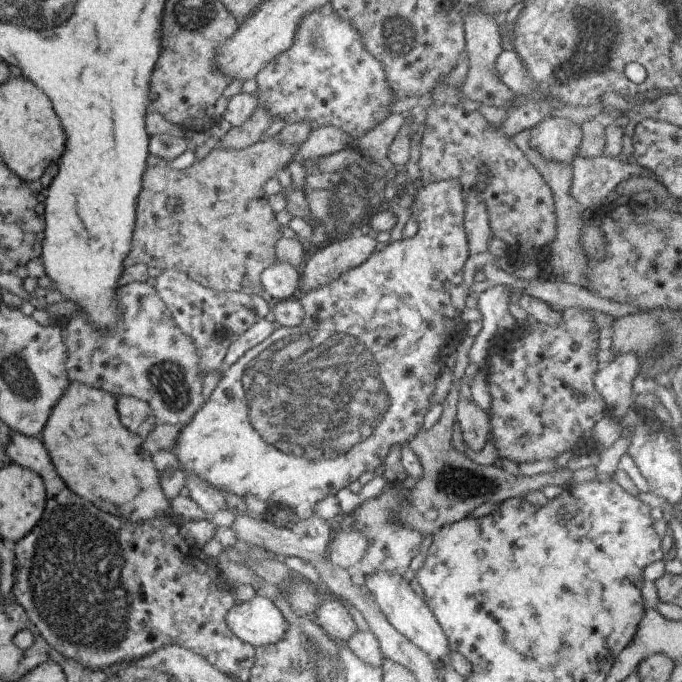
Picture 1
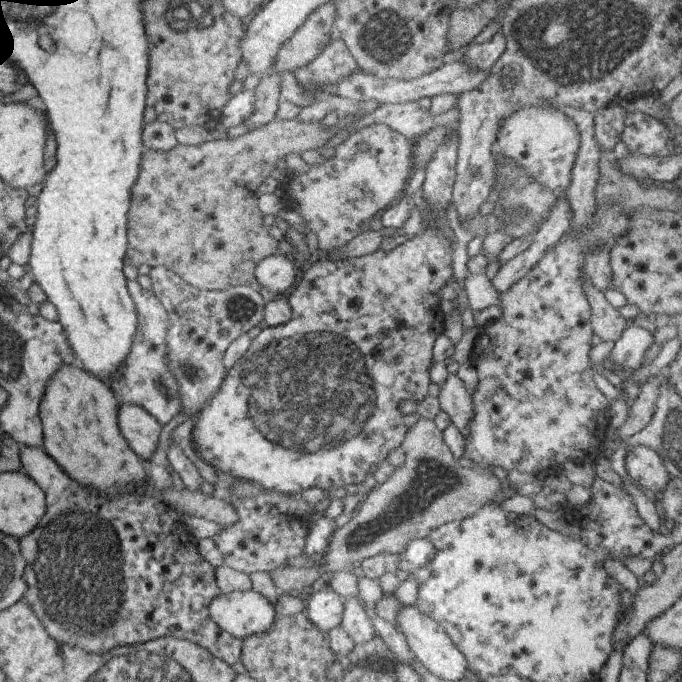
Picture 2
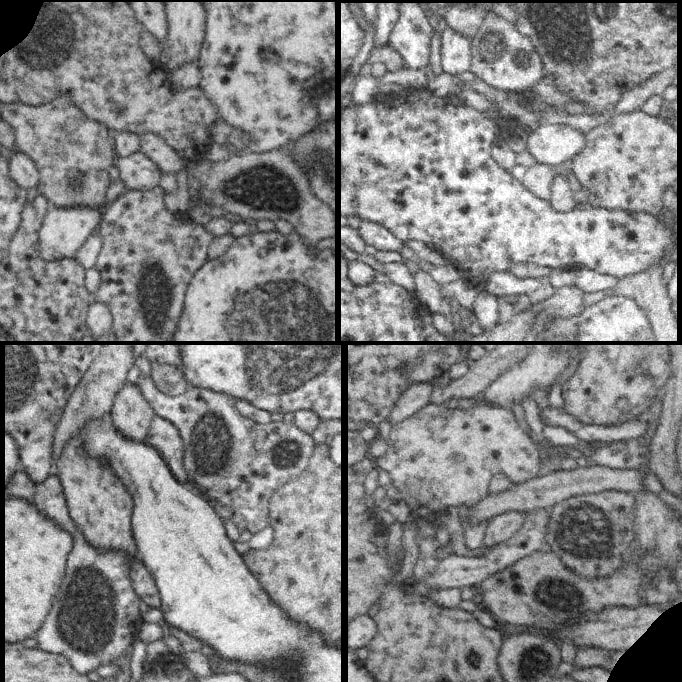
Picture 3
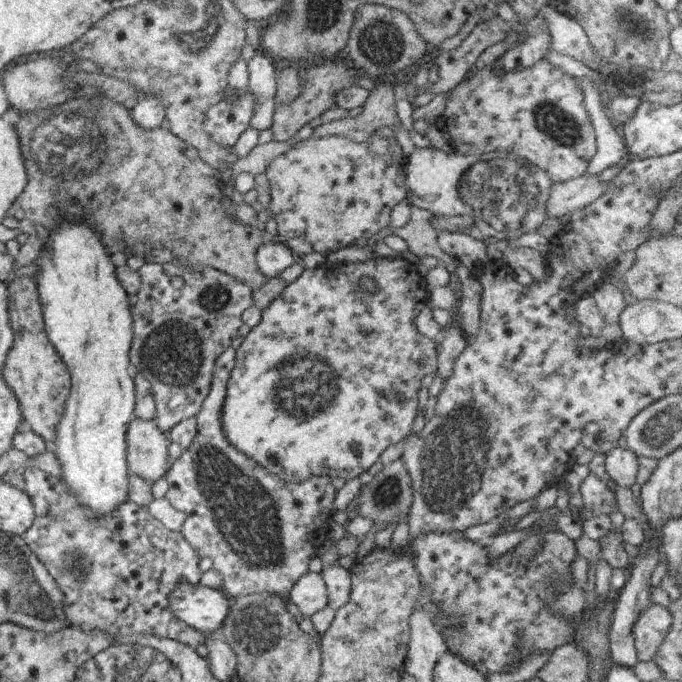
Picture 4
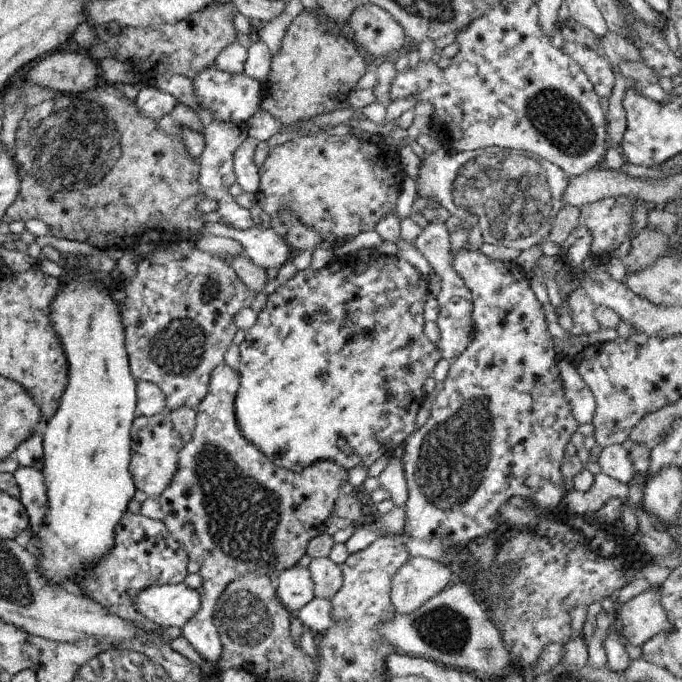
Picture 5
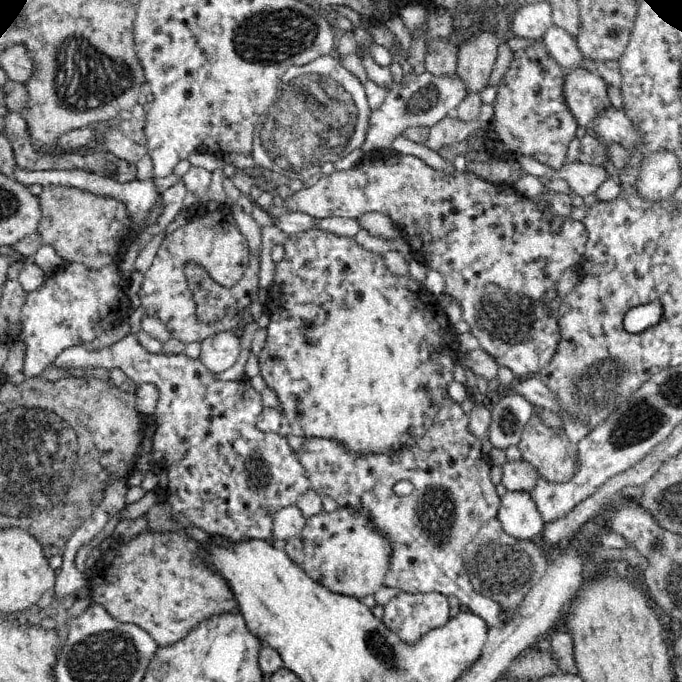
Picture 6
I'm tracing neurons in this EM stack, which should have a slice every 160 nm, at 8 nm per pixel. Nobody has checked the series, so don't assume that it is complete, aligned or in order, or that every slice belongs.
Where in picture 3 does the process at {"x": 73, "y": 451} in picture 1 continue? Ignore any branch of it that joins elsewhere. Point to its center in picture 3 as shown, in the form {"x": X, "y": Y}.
{"x": 100, "y": 505}

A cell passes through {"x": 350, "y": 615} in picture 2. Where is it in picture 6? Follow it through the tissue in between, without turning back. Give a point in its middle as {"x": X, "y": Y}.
{"x": 516, "y": 476}

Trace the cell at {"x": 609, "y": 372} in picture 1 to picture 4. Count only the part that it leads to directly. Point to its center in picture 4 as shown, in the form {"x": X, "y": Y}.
{"x": 650, "y": 322}

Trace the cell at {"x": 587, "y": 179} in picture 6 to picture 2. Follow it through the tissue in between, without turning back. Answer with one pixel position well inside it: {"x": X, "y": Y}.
{"x": 646, "y": 469}

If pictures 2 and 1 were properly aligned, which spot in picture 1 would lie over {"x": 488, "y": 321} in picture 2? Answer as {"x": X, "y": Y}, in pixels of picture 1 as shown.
{"x": 488, "y": 321}

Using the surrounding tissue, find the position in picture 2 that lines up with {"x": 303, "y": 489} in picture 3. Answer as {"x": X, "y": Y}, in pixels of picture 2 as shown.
{"x": 211, "y": 266}

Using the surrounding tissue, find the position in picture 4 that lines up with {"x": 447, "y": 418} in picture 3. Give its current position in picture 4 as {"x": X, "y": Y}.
{"x": 362, "y": 218}

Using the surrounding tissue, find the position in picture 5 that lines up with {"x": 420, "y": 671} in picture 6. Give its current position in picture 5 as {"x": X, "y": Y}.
{"x": 108, "y": 588}

